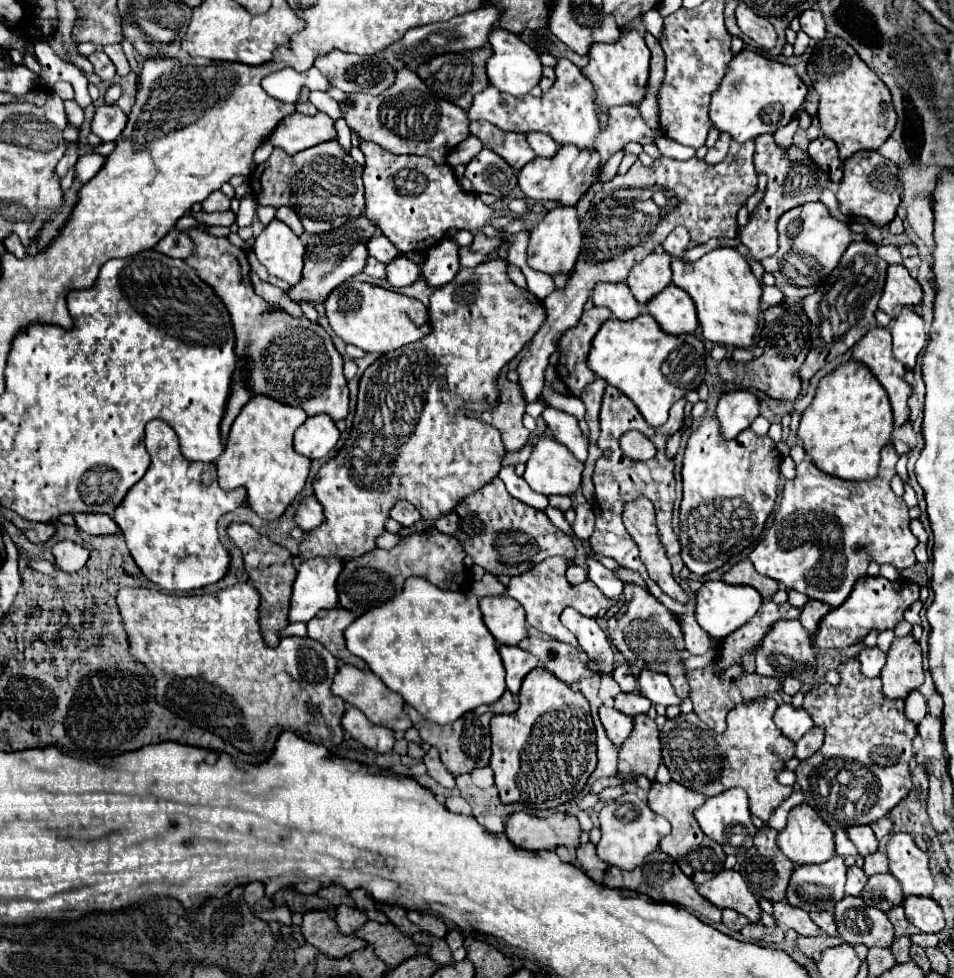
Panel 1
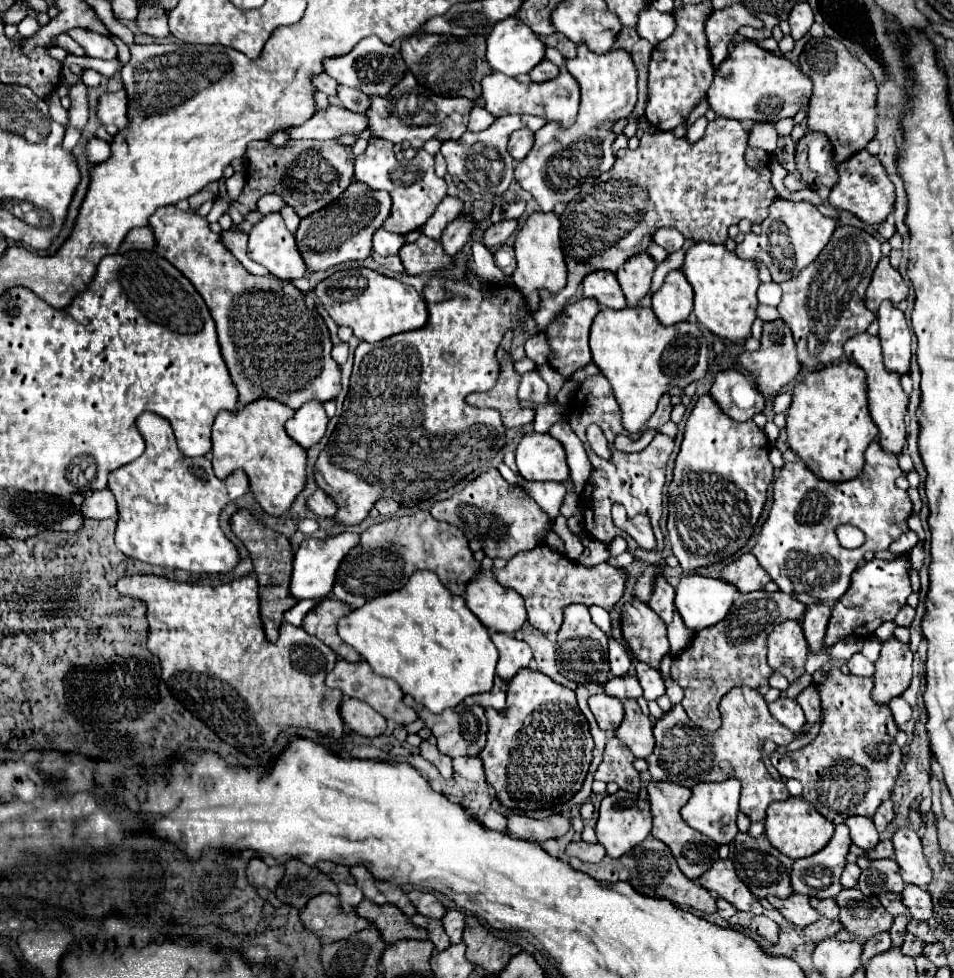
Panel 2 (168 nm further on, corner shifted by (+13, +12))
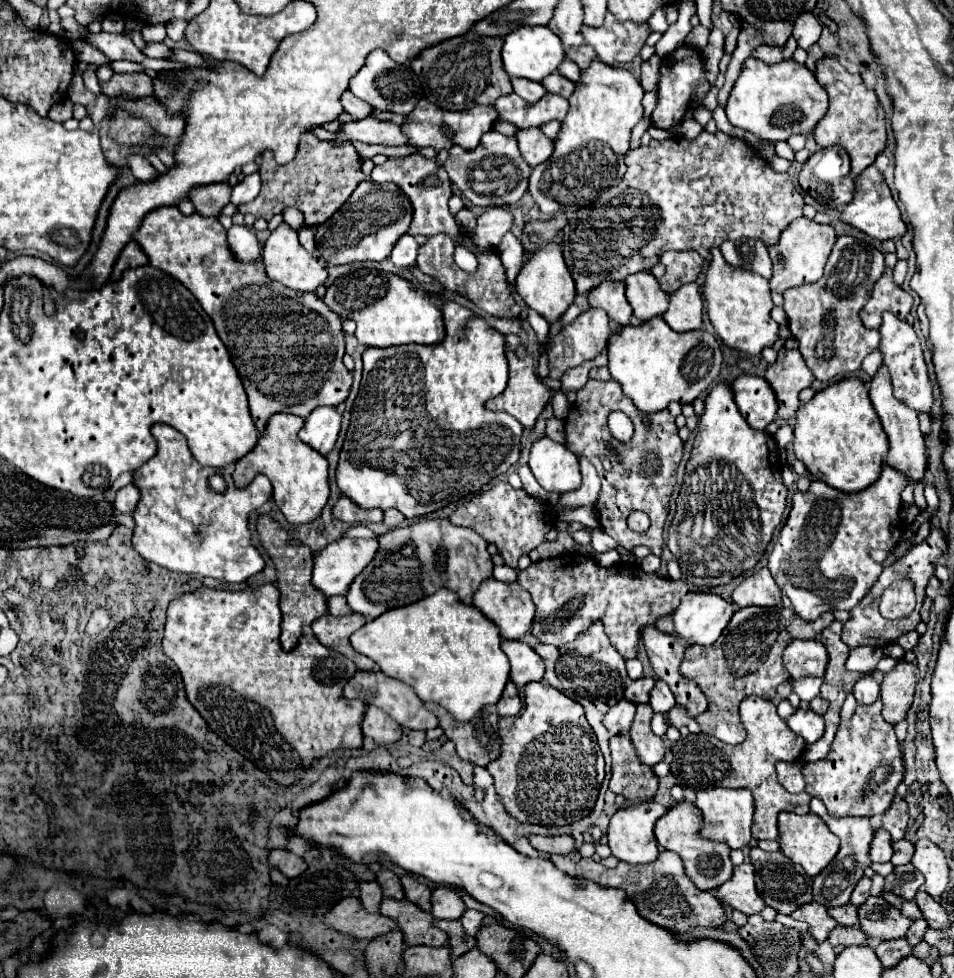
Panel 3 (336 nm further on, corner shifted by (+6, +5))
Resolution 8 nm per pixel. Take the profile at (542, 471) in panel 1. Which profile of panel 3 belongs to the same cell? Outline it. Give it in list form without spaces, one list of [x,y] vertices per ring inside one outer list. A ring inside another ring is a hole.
[[[548,436],[532,444],[528,466],[538,484],[548,492],[564,494],[580,488],[582,484],[578,456]]]

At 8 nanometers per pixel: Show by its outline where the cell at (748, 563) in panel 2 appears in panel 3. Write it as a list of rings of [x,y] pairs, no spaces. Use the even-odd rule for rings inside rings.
[[[762,568],[756,574],[744,578],[744,582],[734,590],[732,600],[738,608],[746,608],[746,606],[772,608],[772,606],[782,606],[780,596],[782,596],[780,588],[776,586],[770,570]]]

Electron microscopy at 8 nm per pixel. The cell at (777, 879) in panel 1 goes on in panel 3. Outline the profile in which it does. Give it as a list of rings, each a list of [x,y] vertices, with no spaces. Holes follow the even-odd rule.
[[[760,848],[750,850],[750,860],[756,868],[756,876],[760,876],[756,878],[756,888],[768,906],[776,908],[780,914],[792,914],[796,908],[812,902],[814,878],[808,876],[800,864],[794,864],[782,852],[764,852]]]

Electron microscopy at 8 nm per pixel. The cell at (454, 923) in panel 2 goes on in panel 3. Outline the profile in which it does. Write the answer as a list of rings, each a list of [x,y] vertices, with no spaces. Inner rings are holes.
[[[466,910],[464,916],[460,918],[460,922],[462,922],[464,930],[468,932],[468,936],[476,936],[476,932],[482,926],[482,920],[484,920],[484,914],[478,912],[478,910]]]

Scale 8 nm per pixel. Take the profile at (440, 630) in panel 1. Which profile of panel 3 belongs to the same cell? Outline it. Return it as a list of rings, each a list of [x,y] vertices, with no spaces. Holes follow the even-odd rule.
[[[440,588],[440,592],[434,592],[416,604],[384,612],[384,616],[378,616],[376,620],[366,622],[364,628],[356,630],[350,642],[354,650],[372,658],[386,676],[412,686],[422,702],[436,702],[444,706],[460,722],[468,722],[486,704],[496,704],[508,682],[510,664],[508,656],[500,648],[502,638],[498,626],[474,606],[460,602],[456,592],[448,588]]]

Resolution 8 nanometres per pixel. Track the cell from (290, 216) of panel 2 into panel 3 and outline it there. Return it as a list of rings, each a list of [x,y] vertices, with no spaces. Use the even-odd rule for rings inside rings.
[[[302,228],[302,230],[298,230],[298,236],[300,236],[300,244],[318,258],[318,250],[316,250],[316,242],[314,242],[314,228]]]

